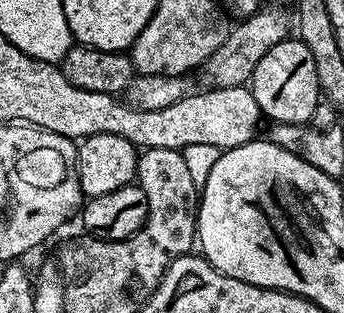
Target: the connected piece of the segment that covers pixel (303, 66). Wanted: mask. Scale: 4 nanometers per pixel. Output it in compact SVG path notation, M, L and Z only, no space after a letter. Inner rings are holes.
M289 38L278 42L278 46L270 46L262 62L254 66L250 87L261 113L280 124L307 125L312 119L314 108L322 101L314 58L299 38Z

